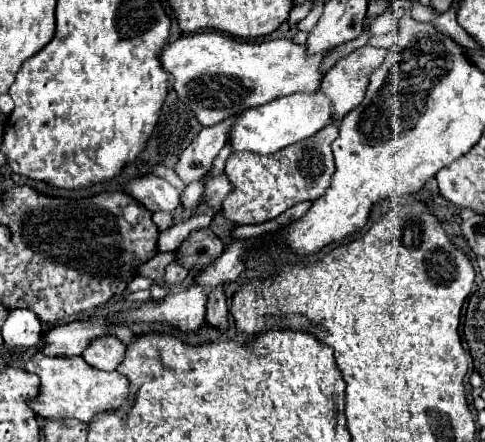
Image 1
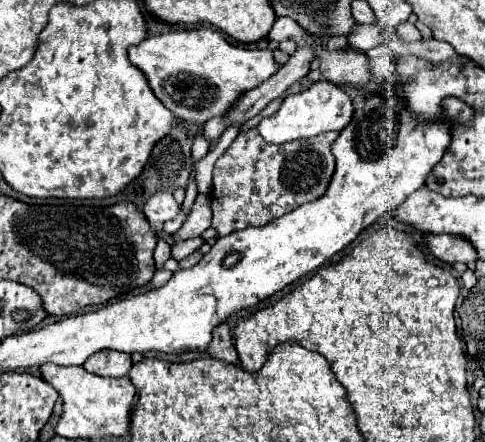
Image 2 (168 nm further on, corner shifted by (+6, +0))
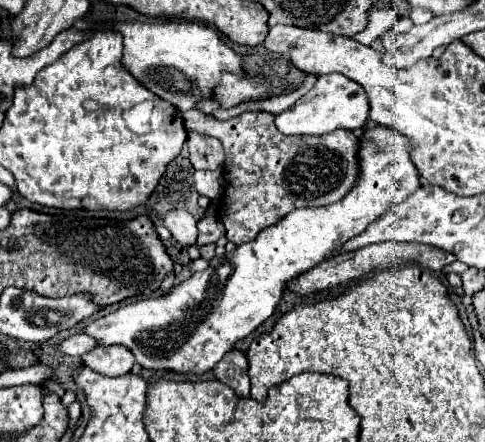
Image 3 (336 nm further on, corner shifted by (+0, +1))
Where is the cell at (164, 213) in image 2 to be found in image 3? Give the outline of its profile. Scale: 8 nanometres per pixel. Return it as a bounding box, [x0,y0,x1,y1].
[164,210,198,248]

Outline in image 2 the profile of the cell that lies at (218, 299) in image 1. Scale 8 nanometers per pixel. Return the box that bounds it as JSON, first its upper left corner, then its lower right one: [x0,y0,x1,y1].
[208,323,238,363]

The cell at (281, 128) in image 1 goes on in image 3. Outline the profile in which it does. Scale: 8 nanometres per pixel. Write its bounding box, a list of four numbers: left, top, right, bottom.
[276,74,368,134]

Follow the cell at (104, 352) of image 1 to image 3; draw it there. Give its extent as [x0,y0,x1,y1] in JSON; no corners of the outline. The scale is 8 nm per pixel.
[82,346,136,376]

